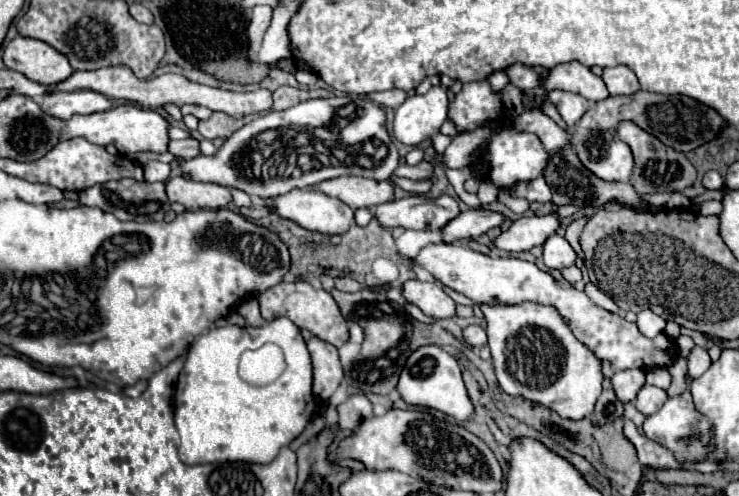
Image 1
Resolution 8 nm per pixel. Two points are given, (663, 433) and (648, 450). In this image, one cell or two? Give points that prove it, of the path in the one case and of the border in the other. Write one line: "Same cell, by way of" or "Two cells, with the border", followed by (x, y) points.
Two cells, with the border (644, 433), (647, 438), (666, 446), (666, 449), (671, 450), (678, 461), (684, 462), (688, 467)

